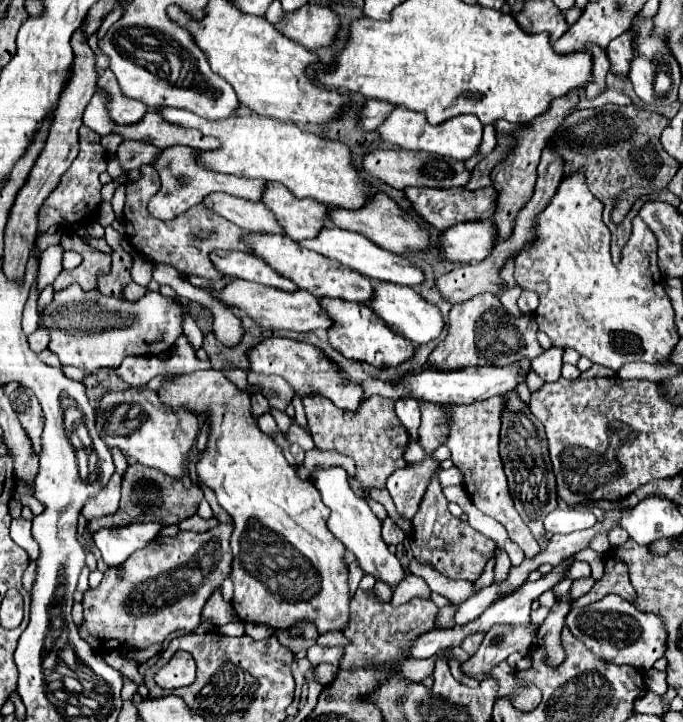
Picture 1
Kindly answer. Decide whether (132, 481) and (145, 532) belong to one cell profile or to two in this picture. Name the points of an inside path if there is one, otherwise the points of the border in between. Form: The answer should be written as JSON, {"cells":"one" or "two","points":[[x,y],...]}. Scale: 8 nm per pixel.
{"cells":"two","points":[[92,535],[99,532],[99,529],[103,529],[103,527],[128,525],[134,522],[157,522],[163,527]]}

